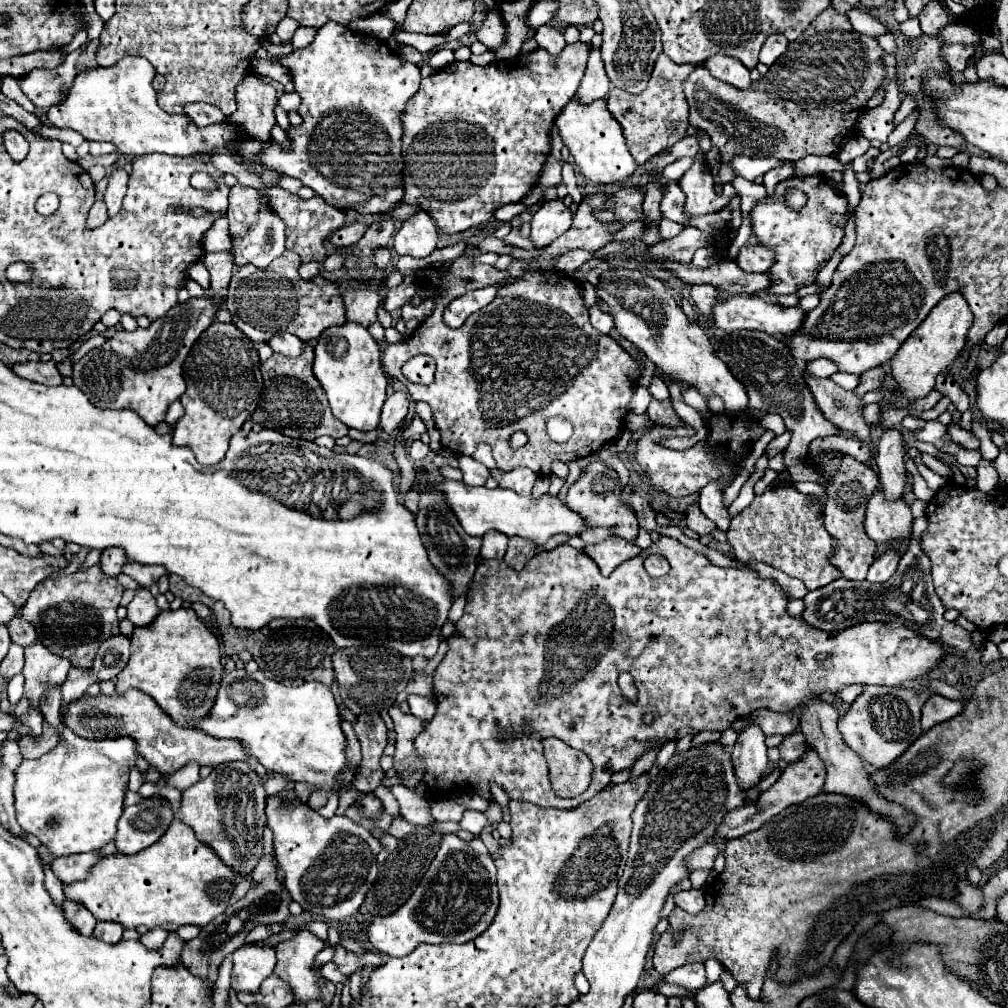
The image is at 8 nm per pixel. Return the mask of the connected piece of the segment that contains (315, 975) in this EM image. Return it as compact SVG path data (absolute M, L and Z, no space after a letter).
M302 930L298 932L296 936L292 936L290 940L282 942L276 946L276 958L278 958L278 964L276 964L276 970L274 974L278 978L282 978L290 988L292 988L292 994L294 994L294 1002L308 1002L308 1000L322 1000L324 1006L328 1006L334 996L336 996L336 984L326 980L320 972L320 968L314 970L314 960L318 956L318 952L324 948L324 942L318 940L314 934Z

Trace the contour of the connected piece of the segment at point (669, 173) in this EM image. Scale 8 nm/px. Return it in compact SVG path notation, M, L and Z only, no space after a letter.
M680 158L680 160L672 162L672 164L668 164L666 170L664 170L664 178L666 178L666 180L672 180L672 182L680 182L680 178L684 176L684 172L686 172L694 162L696 162L696 158Z

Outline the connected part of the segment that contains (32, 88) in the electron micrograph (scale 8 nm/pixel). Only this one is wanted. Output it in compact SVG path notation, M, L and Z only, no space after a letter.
M88 39L80 48L68 54L68 58L54 70L36 68L18 78L20 90L32 100L38 110L48 110L48 106L54 106L56 102L60 102L60 98L64 98L68 82L76 76L76 60L89 43Z

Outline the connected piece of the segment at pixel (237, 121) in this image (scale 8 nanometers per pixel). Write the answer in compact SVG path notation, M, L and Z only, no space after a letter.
M246 78L236 90L238 110L228 116L228 124L236 126L246 138L260 140L268 144L272 140L270 132L276 126L274 108L278 102L276 88L272 84L262 84L256 78Z

